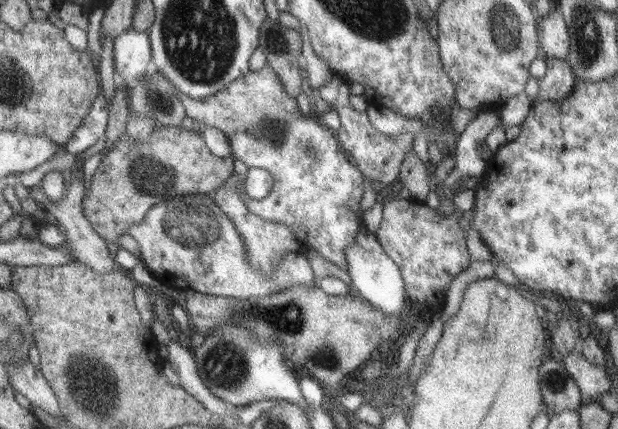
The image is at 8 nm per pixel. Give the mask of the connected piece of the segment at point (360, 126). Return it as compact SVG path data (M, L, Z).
M336 76L326 85L318 88L320 96L331 104L332 110L339 114L341 125L337 134L338 142L341 142L341 145L350 151L362 174L366 175L366 178L376 180L379 188L397 182L400 165L408 152L413 150L412 144L416 134L403 132L392 136L378 132L370 122L366 111L353 106L352 95L348 91L350 85L349 81Z

